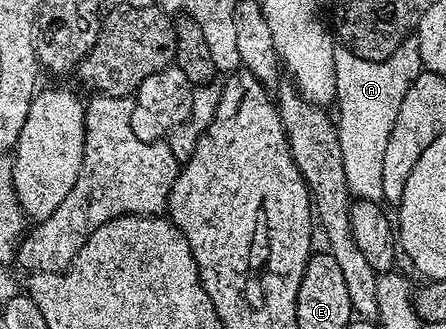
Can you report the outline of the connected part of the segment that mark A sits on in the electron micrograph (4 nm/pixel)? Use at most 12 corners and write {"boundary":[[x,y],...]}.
{"boundary":[[418,37],[333,52],[345,180],[379,202],[389,132],[424,73]]}

